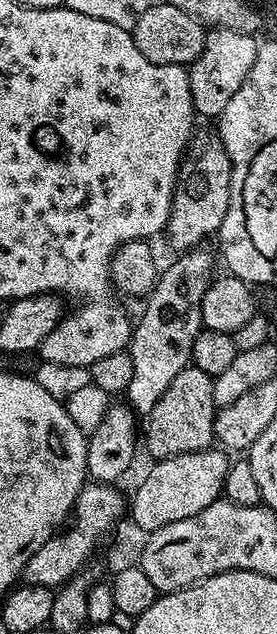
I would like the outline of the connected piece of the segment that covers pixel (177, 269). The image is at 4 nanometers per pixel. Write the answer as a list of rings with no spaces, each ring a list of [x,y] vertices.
[[[196,248],[194,250],[184,250],[178,255],[179,258],[176,262],[171,262],[168,266],[164,265],[162,267],[159,279],[155,282],[155,287],[151,290],[151,293],[147,295],[145,299],[145,305],[147,307],[143,310],[143,315],[140,316],[139,322],[134,323],[131,332],[131,344],[129,347],[129,353],[133,356],[133,381],[129,383],[129,388],[125,395],[125,401],[132,410],[135,411],[136,415],[147,416],[153,406],[157,404],[157,400],[161,400],[161,396],[165,396],[165,388],[169,388],[169,384],[173,384],[173,376],[177,376],[177,372],[181,372],[186,368],[186,366],[192,365],[191,353],[193,352],[193,344],[195,343],[195,337],[199,335],[200,330],[204,329],[203,317],[201,316],[201,300],[205,300],[205,292],[211,287],[213,281],[213,273],[211,274],[211,269],[214,268],[215,262],[211,259],[211,254],[207,248]]]

